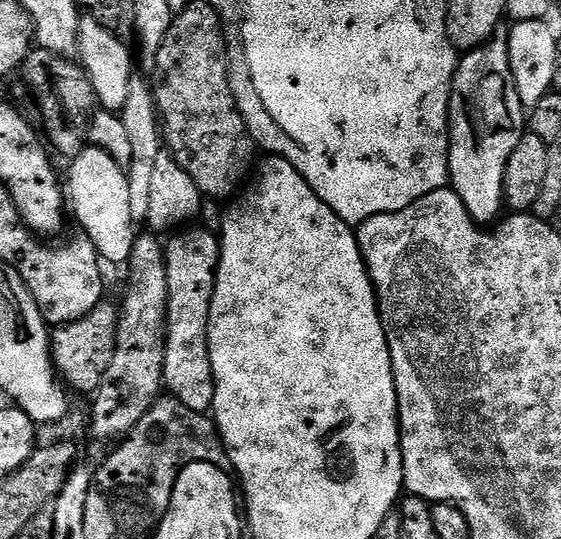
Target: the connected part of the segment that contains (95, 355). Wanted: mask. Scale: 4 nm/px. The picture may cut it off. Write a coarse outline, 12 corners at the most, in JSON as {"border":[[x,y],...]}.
{"border":[[108,299],[51,330],[52,364],[73,394],[95,394],[114,359]]}

